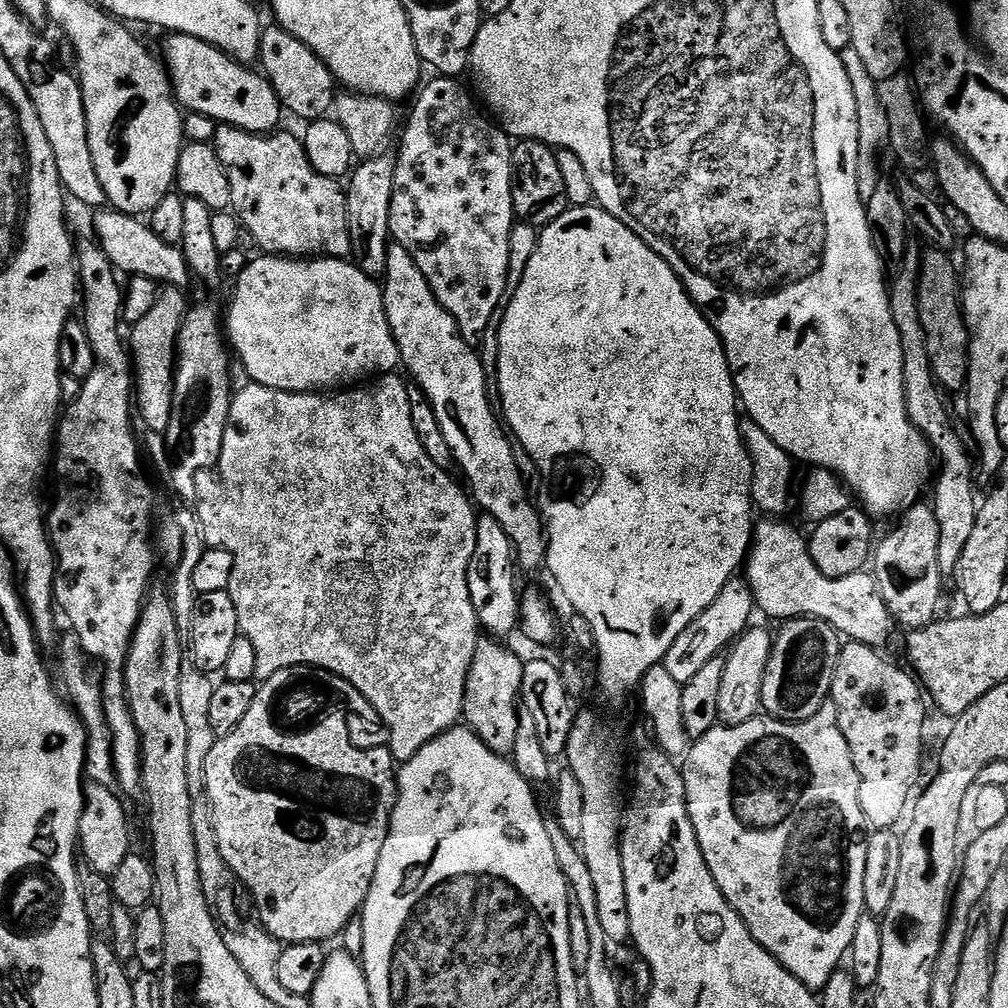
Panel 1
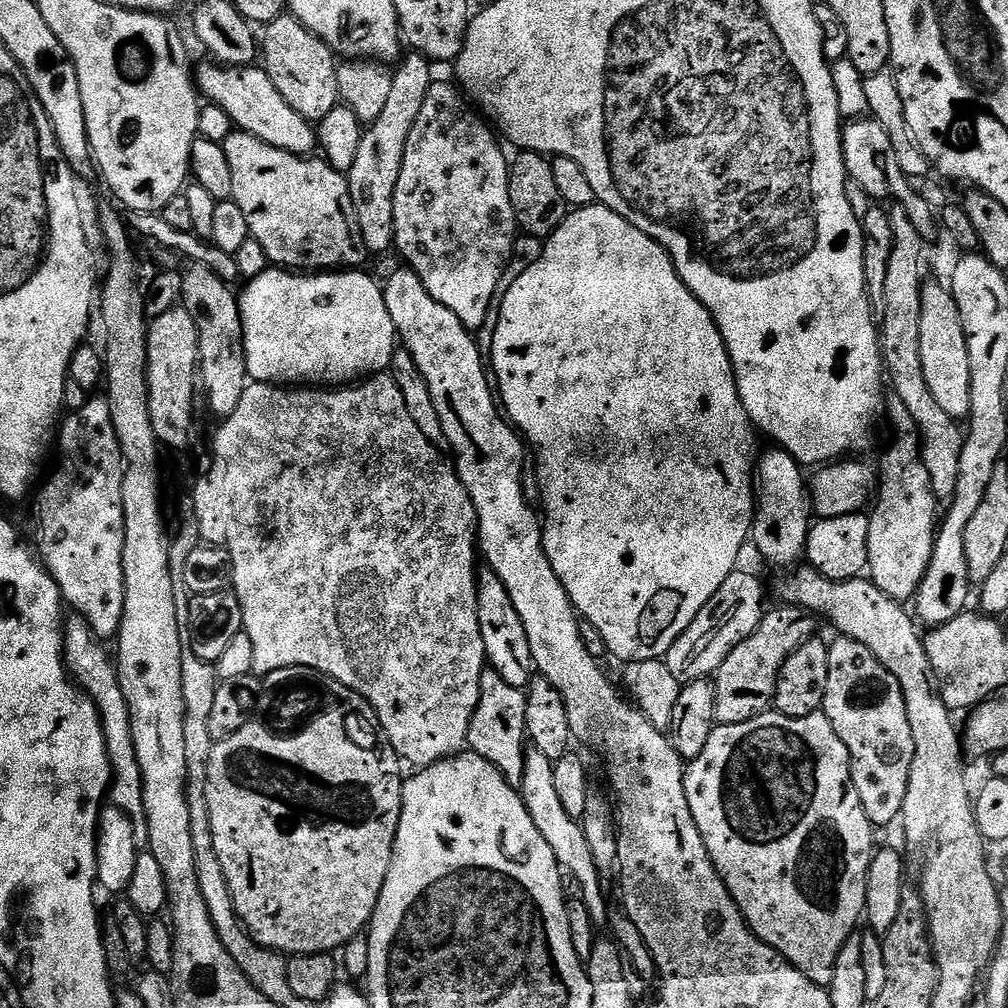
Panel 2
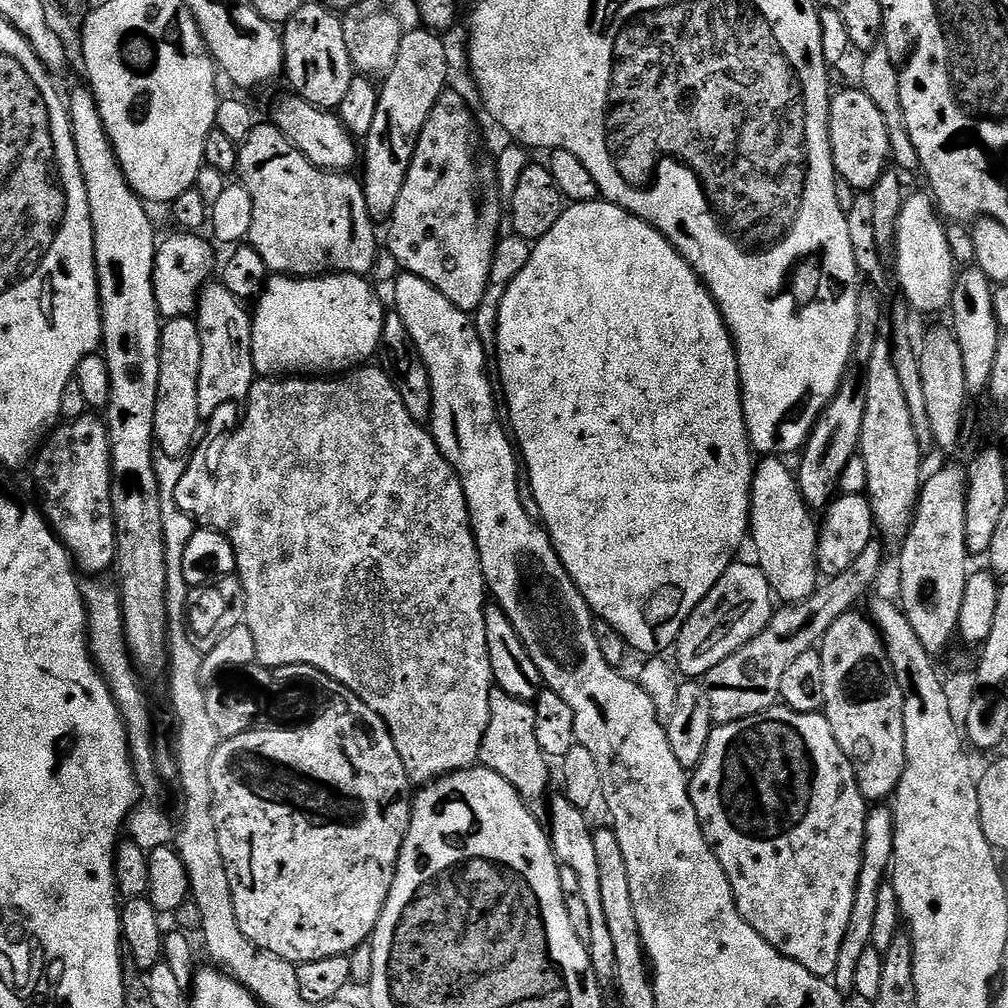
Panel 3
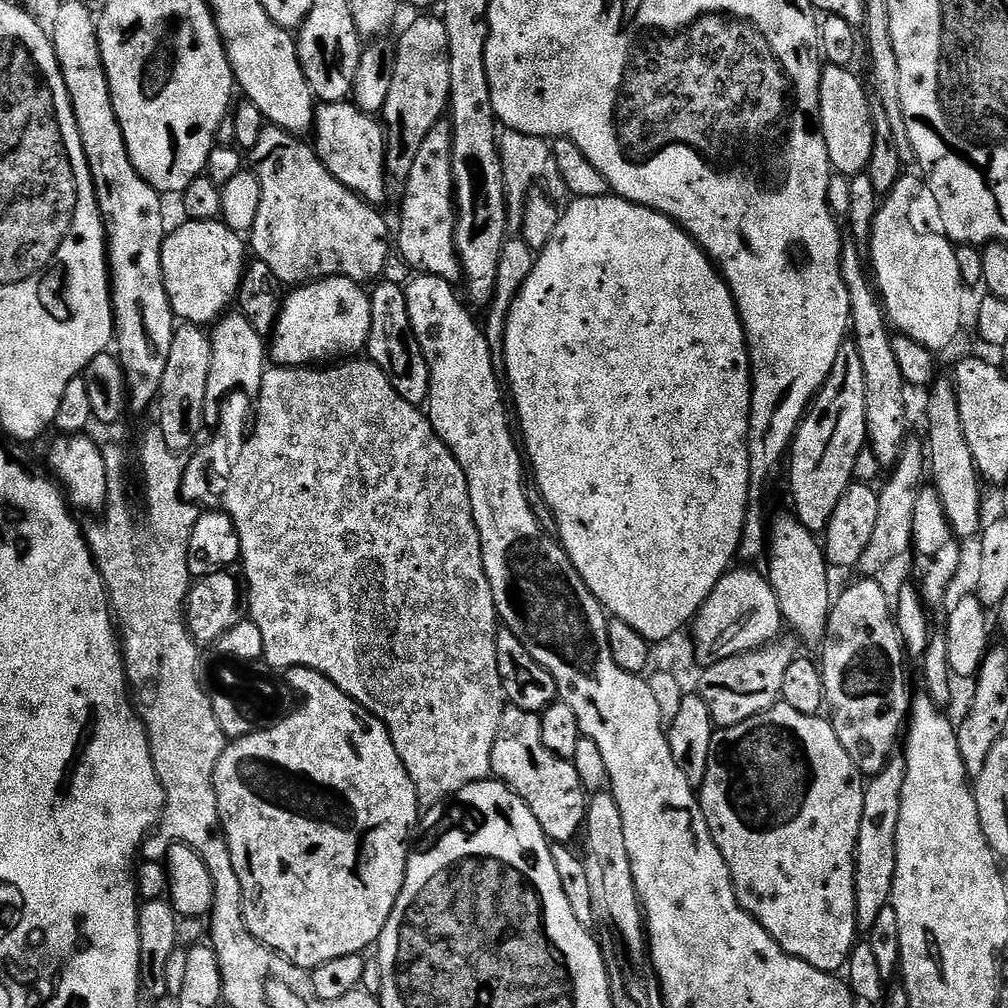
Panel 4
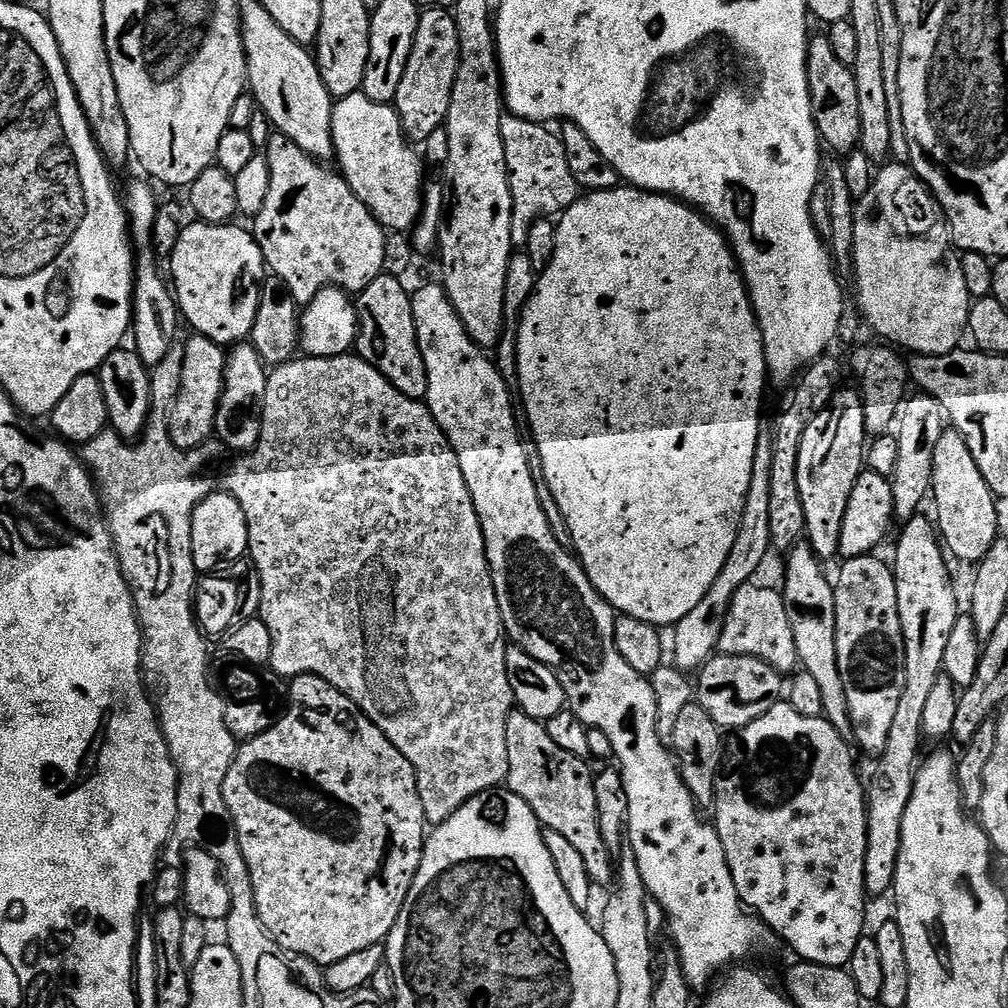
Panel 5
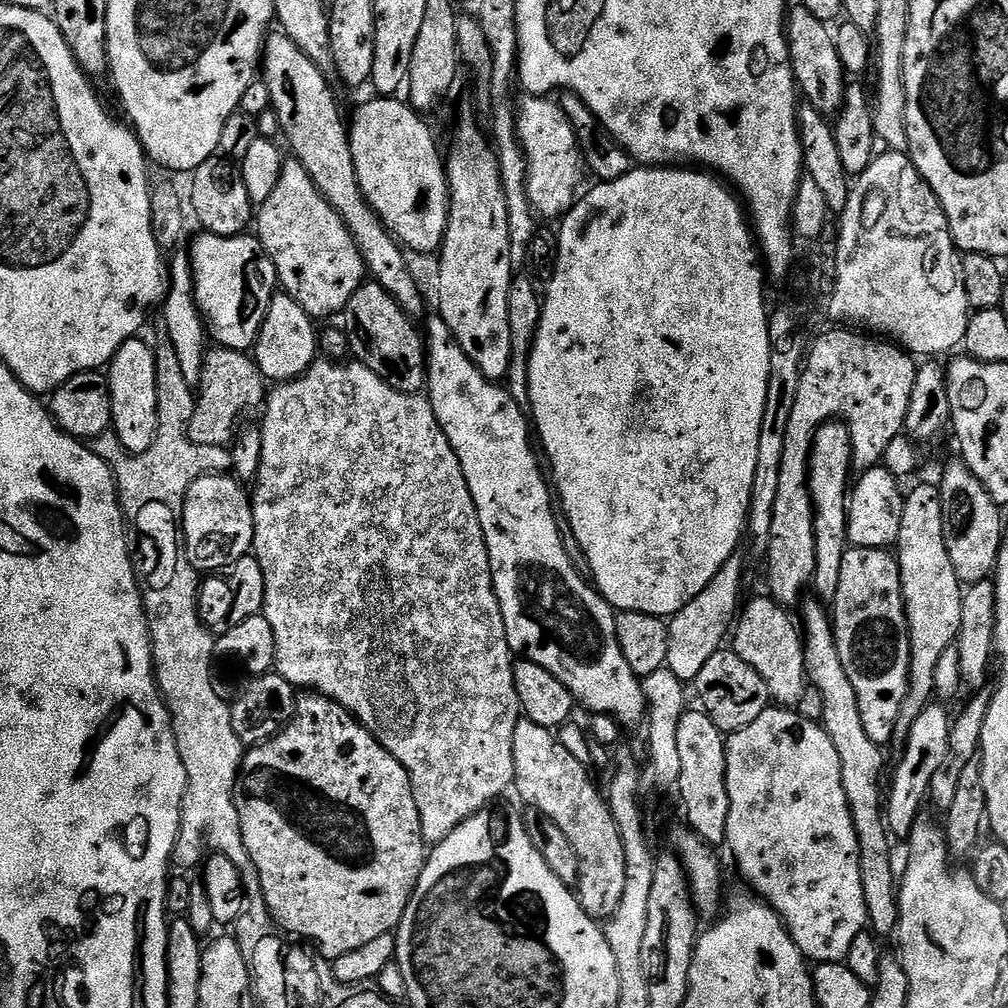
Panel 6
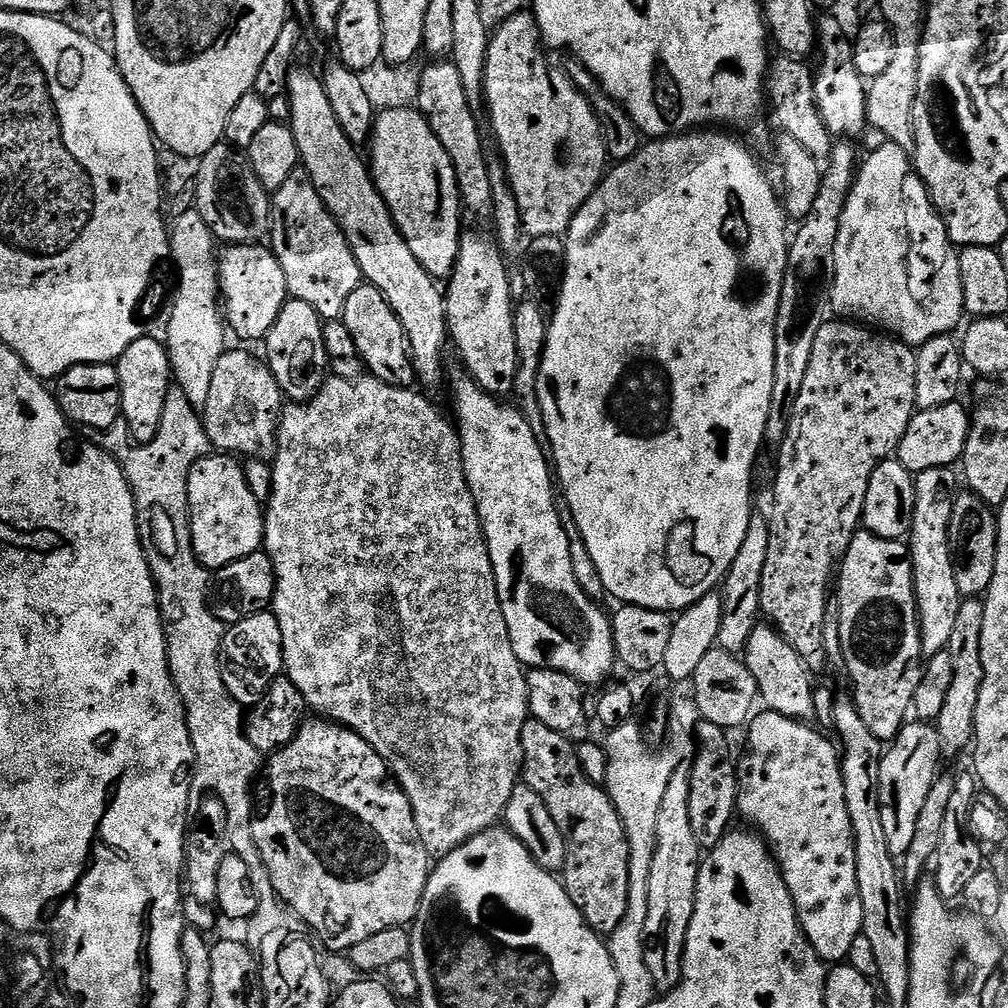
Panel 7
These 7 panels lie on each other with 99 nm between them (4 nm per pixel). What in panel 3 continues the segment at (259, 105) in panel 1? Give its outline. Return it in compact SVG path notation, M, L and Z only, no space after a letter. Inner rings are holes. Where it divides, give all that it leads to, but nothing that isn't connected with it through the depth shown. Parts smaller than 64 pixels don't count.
M288 94L285 100L280 100L276 104L274 123L277 130L314 166L342 173L352 170L355 164L357 167L357 141L335 111L315 108L310 102L301 100L299 96Z

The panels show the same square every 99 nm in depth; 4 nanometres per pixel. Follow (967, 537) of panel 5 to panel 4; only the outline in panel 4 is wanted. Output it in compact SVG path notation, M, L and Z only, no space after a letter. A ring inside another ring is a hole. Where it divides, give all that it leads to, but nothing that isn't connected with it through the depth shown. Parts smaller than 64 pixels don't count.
M937 379L931 385L928 396L928 440L926 439L926 460L930 465L930 480L940 495L946 518L957 537L972 536L980 528L980 484L982 477L976 471L974 454L970 442L964 440L962 414L958 410L956 385L951 379Z

